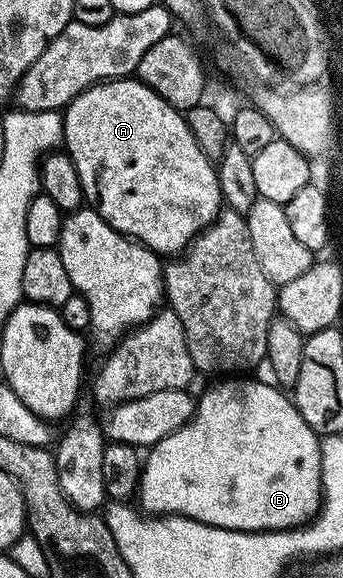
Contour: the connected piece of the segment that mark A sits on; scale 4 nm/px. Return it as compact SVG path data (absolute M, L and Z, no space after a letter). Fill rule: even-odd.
M122 79L120 81L106 81L89 89L83 95L79 95L63 113L63 124L65 127L64 148L69 157L75 163L79 171L79 179L83 183L85 200L115 231L135 241L140 241L147 249L162 258L169 259L174 255L181 255L186 252L191 244L205 230L211 228L223 212L223 200L221 196L220 179L218 177L218 166L203 155L195 135L191 135L191 127L188 120L177 109L173 109L155 91L151 91L142 81L136 79Z

